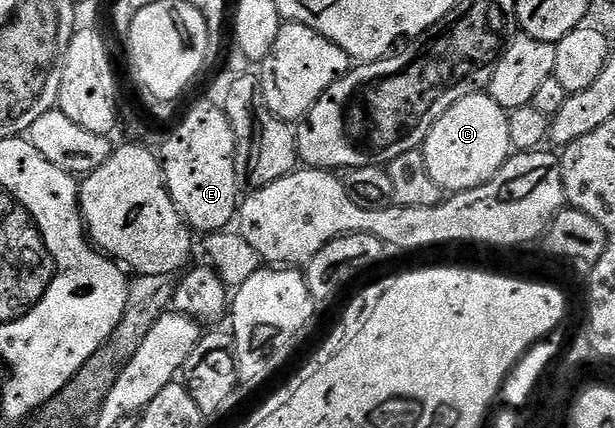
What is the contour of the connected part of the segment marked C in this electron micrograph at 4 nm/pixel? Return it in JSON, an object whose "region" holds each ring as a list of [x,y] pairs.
{"region":[[[474,94],[455,102],[431,126],[423,145],[427,170],[446,193],[466,192],[487,183],[511,155],[509,112],[488,94]]]}

